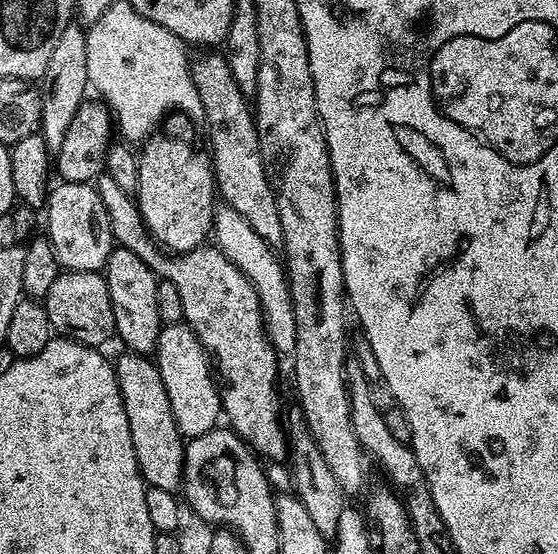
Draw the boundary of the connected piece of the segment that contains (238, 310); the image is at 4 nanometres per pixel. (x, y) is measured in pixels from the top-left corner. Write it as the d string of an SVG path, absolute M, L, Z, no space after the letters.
M106 171L97 177L95 188L99 199L103 199L103 207L107 207L107 219L111 223L114 242L120 248L139 255L139 259L143 259L143 263L147 263L147 267L151 267L151 271L156 273L158 278L175 283L175 287L179 287L179 295L183 298L184 324L193 328L195 335L209 352L216 376L220 378L223 385L225 380L225 385L229 388L225 389L224 385L220 390L221 404L228 428L232 429L242 441L248 443L253 452L262 458L270 457L268 460L273 463L284 462L287 457L287 429L283 424L283 413L281 417L281 397L277 394L279 354L269 342L269 332L265 330L265 315L261 312L261 304L253 284L227 259L227 255L223 255L221 250L212 244L206 243L197 249L176 255L162 249L143 223L134 196L122 191Z

